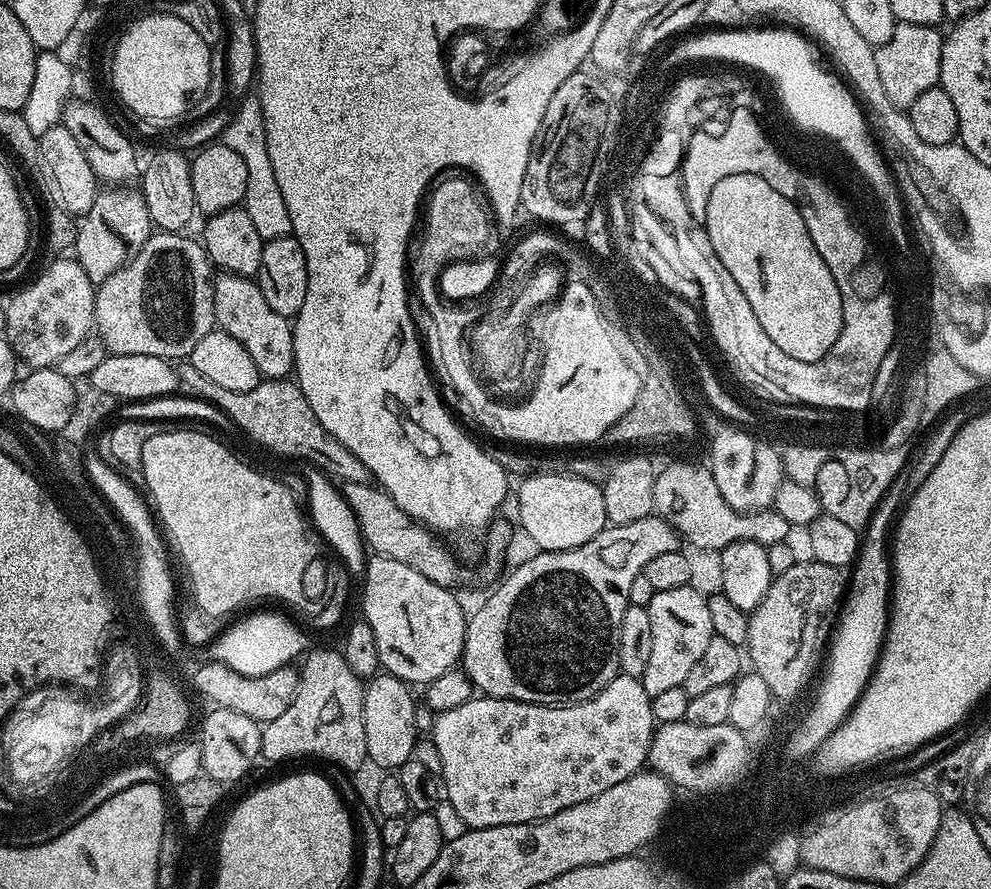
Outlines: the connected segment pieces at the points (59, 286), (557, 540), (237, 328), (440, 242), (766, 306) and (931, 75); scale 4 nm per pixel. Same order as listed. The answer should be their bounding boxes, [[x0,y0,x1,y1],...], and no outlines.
[[4,258,97,369],[520,475,608,552],[212,272,294,380],[410,174,493,284],[702,174,844,361],[874,23,944,110]]

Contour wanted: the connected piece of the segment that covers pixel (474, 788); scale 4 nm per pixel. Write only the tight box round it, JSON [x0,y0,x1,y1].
[430,674,654,828]

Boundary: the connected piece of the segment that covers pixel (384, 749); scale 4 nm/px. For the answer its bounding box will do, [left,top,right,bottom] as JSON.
[364,674,418,770]

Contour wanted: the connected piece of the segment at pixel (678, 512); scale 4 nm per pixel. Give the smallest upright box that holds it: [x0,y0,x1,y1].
[654,460,790,554]

